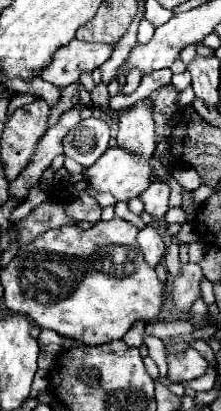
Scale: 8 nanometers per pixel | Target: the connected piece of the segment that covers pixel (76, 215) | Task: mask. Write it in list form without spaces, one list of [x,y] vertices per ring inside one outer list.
[[[87,191],[79,193],[73,201],[69,201],[65,205],[65,213],[73,221],[91,221],[91,223],[97,223],[101,219],[101,207],[99,207],[97,199],[93,199]]]

